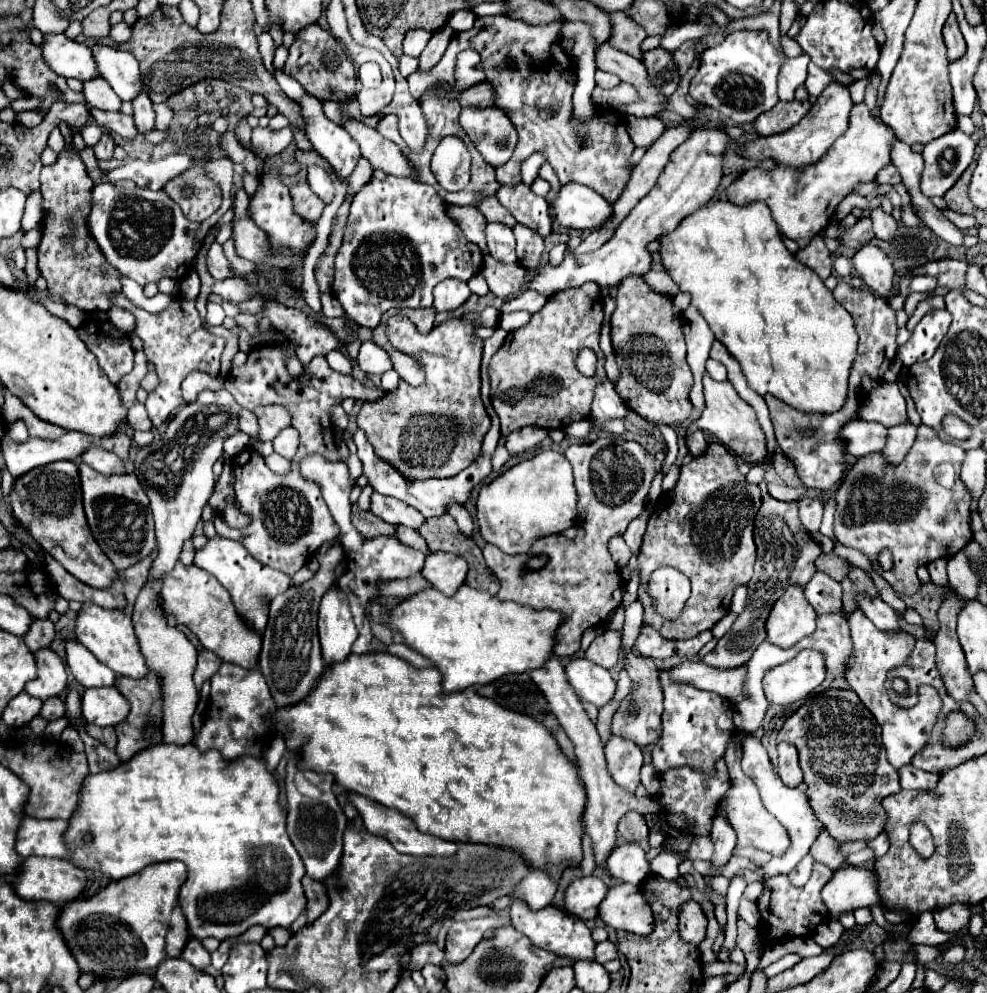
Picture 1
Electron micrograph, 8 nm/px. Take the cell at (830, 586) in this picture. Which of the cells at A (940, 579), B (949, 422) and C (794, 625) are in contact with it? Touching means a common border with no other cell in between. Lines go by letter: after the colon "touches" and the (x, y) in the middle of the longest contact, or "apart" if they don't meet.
A: apart
B: apart
C: touches (808, 601)

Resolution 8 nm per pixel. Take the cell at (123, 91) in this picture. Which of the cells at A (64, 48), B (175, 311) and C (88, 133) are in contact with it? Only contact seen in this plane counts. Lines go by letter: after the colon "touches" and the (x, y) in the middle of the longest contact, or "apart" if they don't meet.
A: touches (94, 61)
B: apart
C: apart

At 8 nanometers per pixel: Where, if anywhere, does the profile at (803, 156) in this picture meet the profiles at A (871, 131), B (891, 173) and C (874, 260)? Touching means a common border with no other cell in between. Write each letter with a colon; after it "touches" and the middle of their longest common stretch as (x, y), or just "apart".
A: touches (825, 152)
B: apart
C: apart

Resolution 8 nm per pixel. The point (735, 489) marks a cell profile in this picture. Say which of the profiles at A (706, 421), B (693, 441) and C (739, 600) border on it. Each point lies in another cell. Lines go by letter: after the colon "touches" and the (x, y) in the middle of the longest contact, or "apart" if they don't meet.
A: touches (729, 449)
B: touches (700, 455)
C: touches (733, 595)

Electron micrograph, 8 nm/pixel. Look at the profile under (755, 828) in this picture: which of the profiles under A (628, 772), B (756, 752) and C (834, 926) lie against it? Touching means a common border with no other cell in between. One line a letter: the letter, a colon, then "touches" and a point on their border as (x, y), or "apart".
A: apart
B: touches (765, 806)
C: apart

